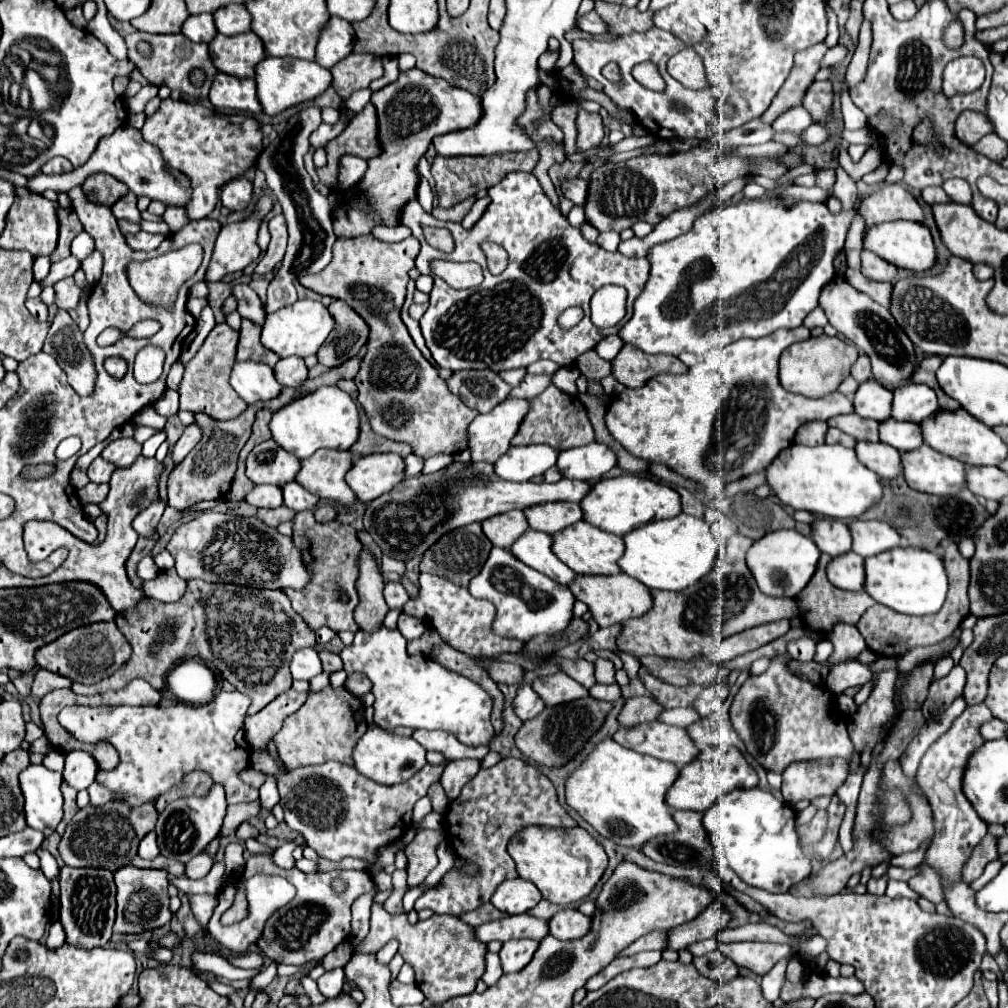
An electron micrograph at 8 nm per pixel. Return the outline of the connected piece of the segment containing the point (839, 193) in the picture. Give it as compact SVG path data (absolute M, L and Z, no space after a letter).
M837 166L835 172L837 172L837 182L833 186L833 196L841 200L843 208L853 208L857 202L857 186L841 166Z

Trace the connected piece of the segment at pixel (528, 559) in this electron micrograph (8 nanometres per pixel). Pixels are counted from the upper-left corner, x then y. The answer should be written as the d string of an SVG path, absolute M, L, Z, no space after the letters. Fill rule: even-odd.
M527 530L513 546L511 546L511 552L521 560L525 562L527 566L547 574L549 578L553 578L555 582L559 584L565 584L569 586L577 576L575 572L565 566L553 552L553 538L545 532L535 532L535 530Z

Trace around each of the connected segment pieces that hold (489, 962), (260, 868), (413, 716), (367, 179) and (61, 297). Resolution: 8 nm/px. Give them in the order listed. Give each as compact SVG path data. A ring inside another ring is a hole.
M487 952L485 954L485 974L481 976L483 982L487 986L493 986L501 978L501 974L503 974L503 970L501 970L501 964L499 964L499 954Z
M261 854L261 856L251 856L245 864L245 874L239 879L239 890L235 896L233 905L221 917L223 925L230 925L241 921L248 914L248 903L243 888L243 880L253 876L253 874L279 874L283 878L287 878L295 888L297 888L297 898L293 898L287 906L283 906L283 910L277 910L263 932L263 938L259 938L259 948L263 952L263 956L277 960L277 962L285 962L285 964L305 964L309 960L319 960L325 958L329 952L333 952L349 934L351 934L351 904L355 902L355 898L359 898L363 892L373 890L373 880L367 872L361 870L335 870L335 872L321 872L321 874L305 874L297 868L291 870L283 870L279 868L275 862L271 862L269 854ZM333 876L343 876L345 882L349 884L347 892L337 896L333 894L333 890L329 888Z
M385 626L379 628L375 634L367 634L359 630L355 634L355 640L351 646L345 646L339 654L341 660L345 660L345 672L363 672L373 682L373 696L375 696L375 722L377 726L385 730L393 730L397 726L409 726L409 728L439 728L445 732L451 732L457 736L457 740L465 746L489 746L495 730L491 724L491 710L493 710L493 698L473 680L447 670L445 666L437 664L429 656L423 654L409 654L405 650L407 640L399 630L387 630Z
M411 68L401 72L393 84L373 92L371 102L379 114L379 140L383 142L383 154L369 160L369 168L359 186L371 190L371 194L383 202L383 210L399 210L407 198L415 198L419 180L417 162L427 152L431 140L439 134L473 126L481 114L479 96L451 86L447 80L435 78L419 68Z
M65 278L63 282L55 284L55 292L57 292L57 306L65 308L65 310L73 310L79 306L79 302L85 298L89 300L89 290L79 288L73 278Z

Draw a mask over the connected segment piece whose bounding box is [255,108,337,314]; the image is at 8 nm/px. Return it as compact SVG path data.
M307 108L293 116L293 132L285 132L277 136L277 146L273 144L273 154L261 154L259 160L255 162L257 170L265 172L267 186L273 194L273 198L281 204L283 216L287 220L287 230L289 230L289 244L287 244L287 254L281 262L281 268L277 270L275 278L269 284L267 292L267 304L265 310L267 314L297 302L297 292L295 292L295 266L297 260L305 260L305 272L319 272L323 270L331 258L333 258L333 244L337 240L333 232L333 222L331 222L331 210L327 204L327 198L321 196L315 186L311 176L305 170L303 156L309 152L309 136L311 132L321 124L321 110L319 108Z

